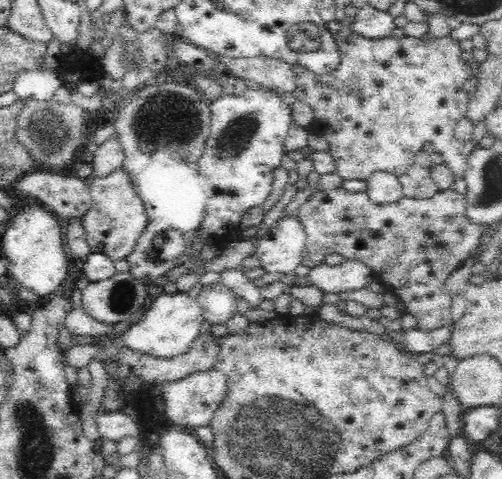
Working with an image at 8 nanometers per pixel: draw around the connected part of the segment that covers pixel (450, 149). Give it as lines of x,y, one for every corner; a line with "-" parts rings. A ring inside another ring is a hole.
353,30
349,35
332,34
339,54
339,63
329,73
307,71
299,65
292,66
296,77
293,92
305,103
319,103
319,109
325,109
319,115
319,135
329,142
326,153
335,163
335,171
344,181
351,179
367,180
373,173
385,171
396,177
406,173
414,164
414,157
422,150
425,143
435,146
456,179
464,179
469,157
479,143
471,140
464,144
457,139
455,126
466,116
468,96
463,90
463,83
468,77
467,67
461,60
462,49
459,41
451,32
443,37
367,37

